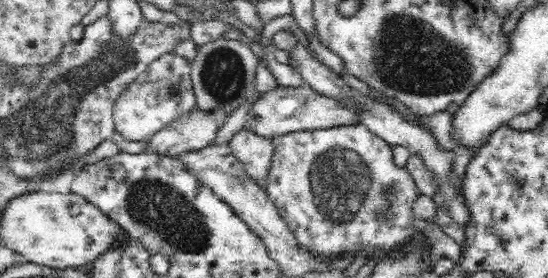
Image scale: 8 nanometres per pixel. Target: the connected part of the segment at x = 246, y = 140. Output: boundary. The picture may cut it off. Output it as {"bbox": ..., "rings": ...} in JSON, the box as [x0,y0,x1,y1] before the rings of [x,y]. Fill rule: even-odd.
{"bbox":[228,128,274,189],"rings":[[[244,128],[237,132],[228,143],[246,167],[248,174],[264,189],[264,186],[267,186],[271,154],[274,152],[272,138],[260,136],[252,129]]]}

